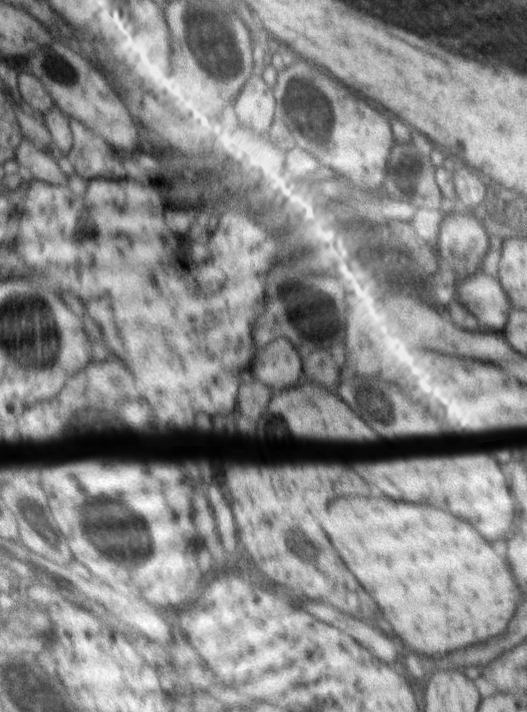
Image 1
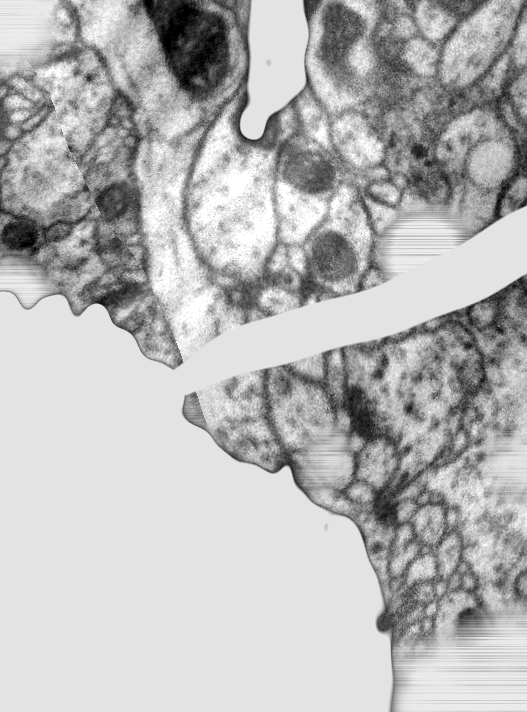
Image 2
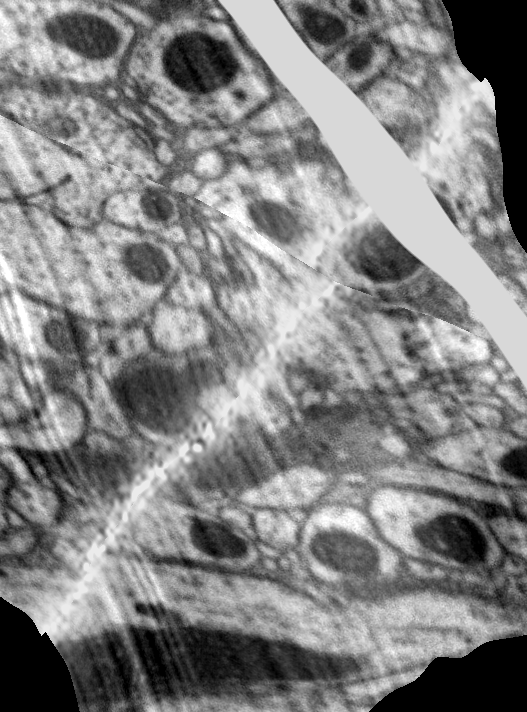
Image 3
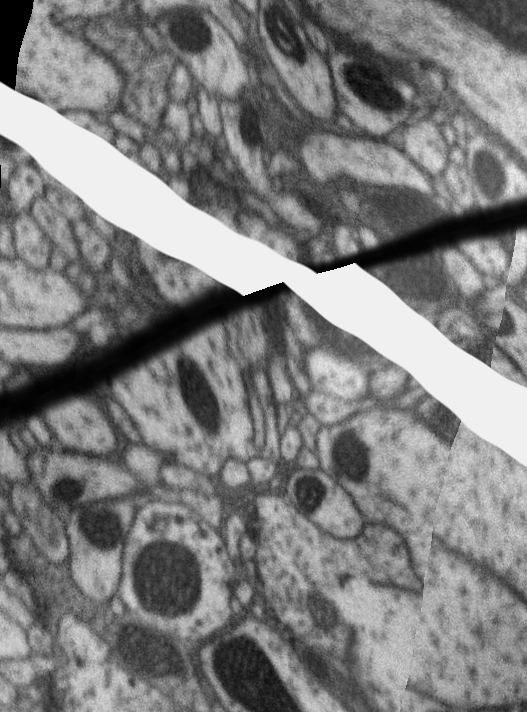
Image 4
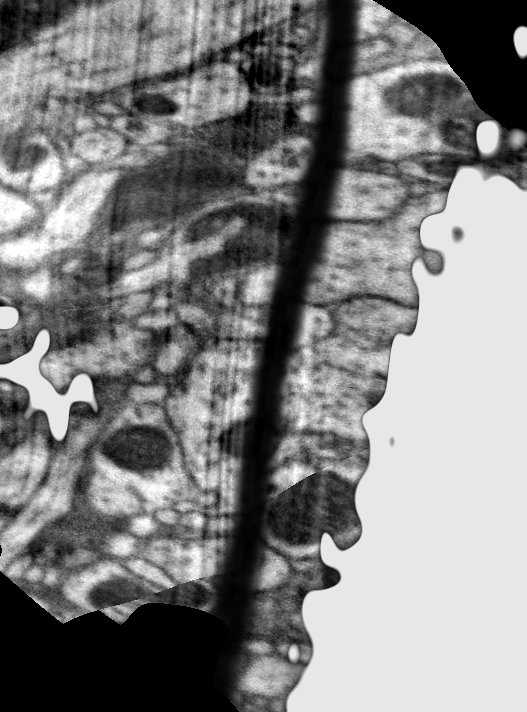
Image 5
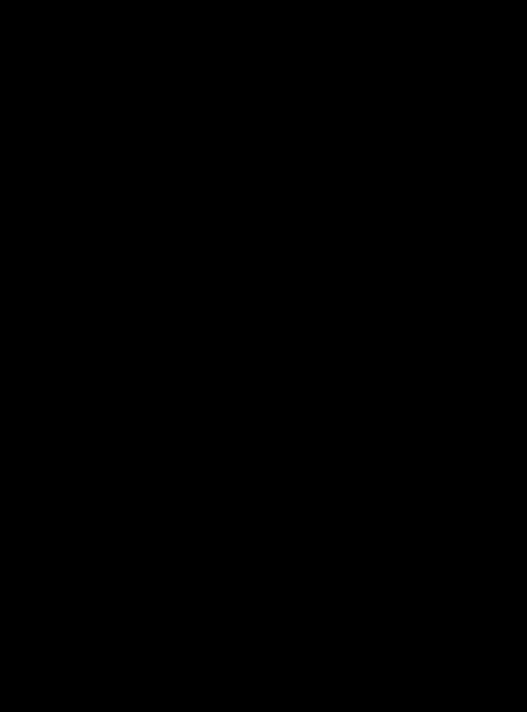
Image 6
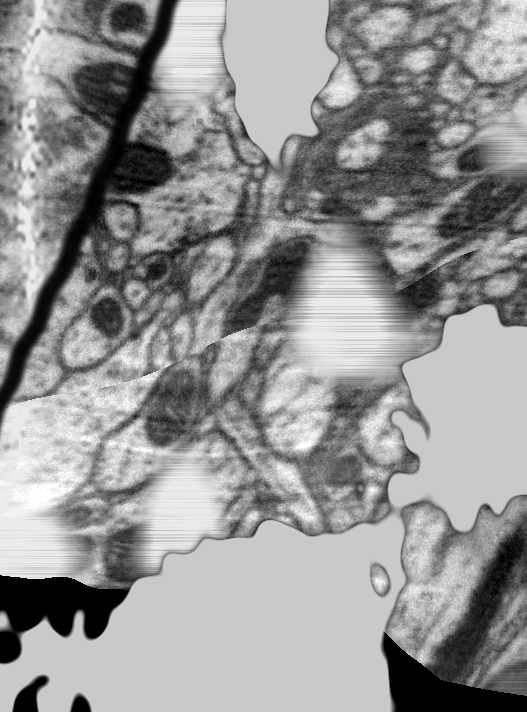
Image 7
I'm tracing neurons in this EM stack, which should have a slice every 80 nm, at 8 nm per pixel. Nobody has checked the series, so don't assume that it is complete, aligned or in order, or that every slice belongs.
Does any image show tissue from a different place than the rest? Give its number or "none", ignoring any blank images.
2

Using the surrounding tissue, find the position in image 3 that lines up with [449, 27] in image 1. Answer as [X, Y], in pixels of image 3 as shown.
[140, 650]

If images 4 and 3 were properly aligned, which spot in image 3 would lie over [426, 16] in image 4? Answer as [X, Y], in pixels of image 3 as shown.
[345, 630]

